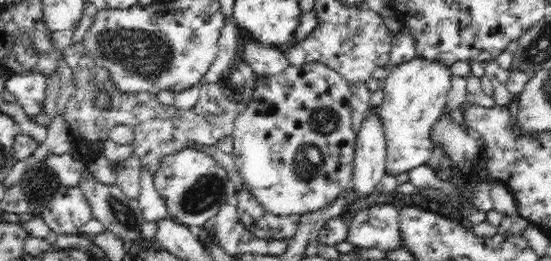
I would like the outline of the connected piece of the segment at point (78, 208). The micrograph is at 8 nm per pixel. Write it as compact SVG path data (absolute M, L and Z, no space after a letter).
M60 186L42 214L44 223L58 235L79 234L79 229L94 218L80 187Z

